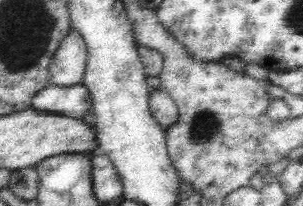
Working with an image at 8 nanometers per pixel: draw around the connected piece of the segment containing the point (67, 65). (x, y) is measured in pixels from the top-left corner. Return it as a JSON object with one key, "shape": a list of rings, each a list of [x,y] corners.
{"shape":[[[73,28],[59,42],[59,47],[48,68],[49,84],[72,87],[83,82],[88,61],[85,39]]]}

